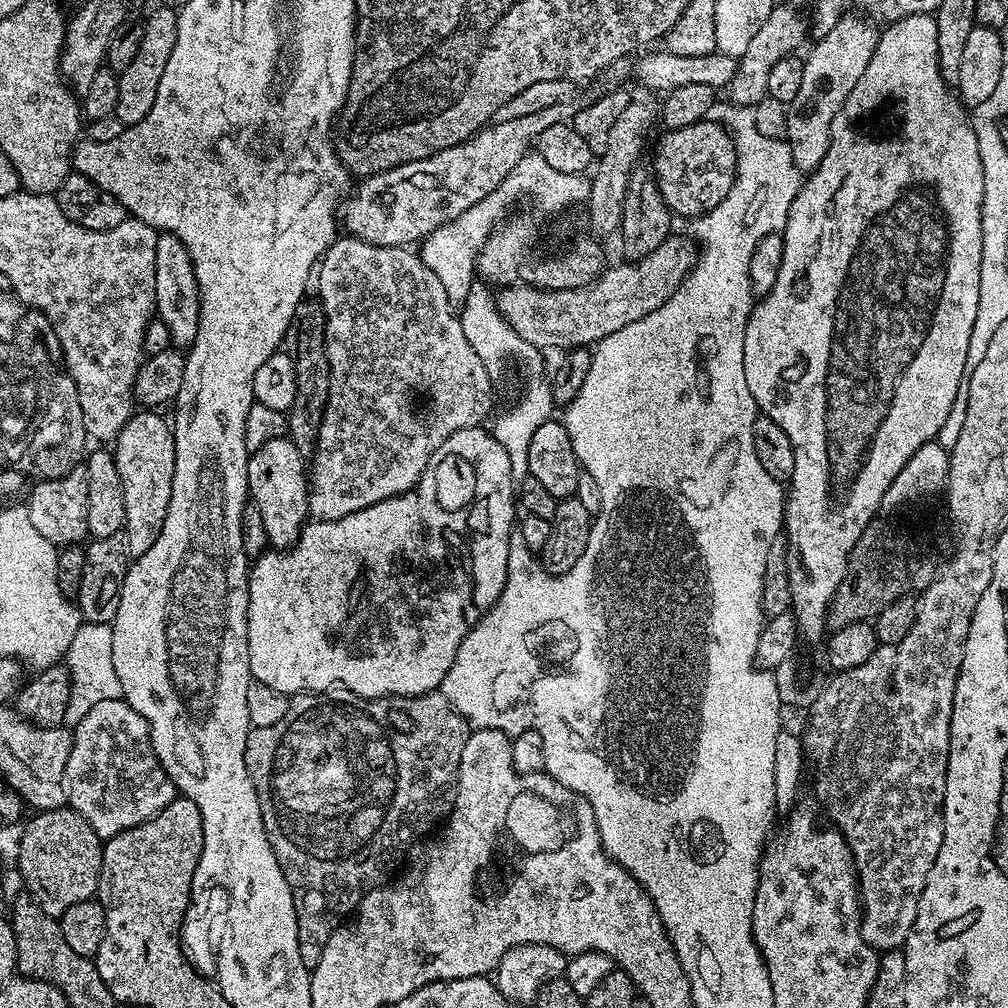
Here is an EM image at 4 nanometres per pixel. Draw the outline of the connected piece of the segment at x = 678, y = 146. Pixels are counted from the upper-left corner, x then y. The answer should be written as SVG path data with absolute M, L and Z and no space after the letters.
M705 118L682 130L665 131L665 136L656 144L650 171L655 176L658 190L673 217L699 218L708 215L710 210L714 210L714 206L718 206L718 202L722 202L722 198L730 194L730 186L736 181L736 141L723 123L713 120Z

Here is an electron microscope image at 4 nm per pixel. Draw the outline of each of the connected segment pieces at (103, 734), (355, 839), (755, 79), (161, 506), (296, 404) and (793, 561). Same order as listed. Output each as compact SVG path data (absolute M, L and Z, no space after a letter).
M118 699L114 701L99 702L78 724L71 729L72 733L72 749L70 750L70 758L66 760L66 774L64 775L64 795L66 797L67 807L73 808L74 811L82 818L86 818L86 822L90 822L90 826L94 830L94 834L98 834L101 838L109 836L117 836L118 833L124 832L127 828L133 828L139 824L144 824L147 820L158 815L170 801L177 799L178 793L167 774L162 770L162 766L158 762L158 758L152 753L152 742L148 738L148 724L142 718L142 714L138 714L131 708L125 700Z
M339 686L327 692L299 693L289 699L285 716L279 722L274 722L274 726L252 728L249 731L246 738L246 766L258 794L266 838L270 838L276 861L292 891L292 901L296 907L298 954L302 954L302 962L309 970L318 966L318 958L322 958L322 950L328 939L363 904L365 896L385 887L393 879L405 853L421 838L427 837L427 832L451 812L462 746L466 746L469 731L468 721L452 708L451 702L439 690L421 696L385 696L382 700L363 700Z
M780 6L773 7L770 18L766 18L766 22L762 22L758 34L754 34L750 46L746 46L746 54L742 54L738 58L736 65L736 73L734 78L730 78L726 89L727 99L733 104L740 105L741 108L751 108L764 101L764 97L768 95L768 75L770 70L774 70L774 66L778 62L782 62L782 58L799 53L800 47L804 44L804 36L809 35L810 28L804 20L799 16L801 14L795 7Z
M156 410L137 411L114 441L118 478L122 478L122 498L126 498L123 532L128 539L129 557L132 558L146 554L146 550L158 542L158 534L162 534L166 510L170 506L176 465L176 437L173 425L169 421L167 424L160 414Z
M315 299L301 300L294 310L294 318L290 318L288 333L284 336L284 344L289 358L294 362L294 402L288 407L287 435L298 446L305 458L311 457L318 438L318 430L322 426L322 418L326 414L326 402L330 398L330 362L326 354L326 317L324 307Z
M914 14L901 20L893 20L885 28L888 29L885 32L881 31L877 35L876 49L870 58L870 66L866 66L866 70L862 73L862 78L858 78L858 86L854 86L854 90L850 90L850 98L846 98L842 110L838 110L838 114L834 114L834 122L830 126L830 146L826 150L826 154L816 171L811 173L801 183L800 190L790 206L788 221L782 233L784 245L782 246L782 258L781 265L778 267L777 281L774 282L773 288L765 296L759 297L753 303L752 313L746 322L744 349L742 350L742 362L746 370L746 386L750 386L750 394L754 394L754 402L757 409L774 422L778 422L778 426L782 426L782 430L786 430L786 438L790 438L790 446L794 450L794 472L784 502L782 536L788 549L786 566L790 574L790 598L792 599L790 611L793 619L796 620L799 635L803 639L806 638L808 640L816 640L820 635L822 635L821 637L825 635L824 615L828 612L828 604L834 598L834 590L838 590L838 586L846 574L850 550L854 550L854 542L858 542L858 538L862 538L866 526L877 519L878 513L881 511L880 503L882 498L886 494L886 490L890 490L890 482L894 482L894 478L898 478L898 470L902 470L902 466L906 466L910 454L914 454L914 450L918 450L918 446L926 446L939 437L936 435L943 430L944 423L952 416L952 407L956 403L958 404L961 399L958 394L958 386L965 383L966 380L964 375L966 350L970 346L970 330L974 330L974 318L978 314L978 270L982 266L983 166L982 158L978 154L978 140L974 138L972 133L972 121L964 105L954 95L949 81L944 80L940 74L940 67L938 66L938 26L935 19L928 14Z

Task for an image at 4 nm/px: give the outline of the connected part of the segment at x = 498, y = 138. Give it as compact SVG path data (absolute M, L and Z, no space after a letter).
M569 98L554 106L546 106L546 110L538 110L538 114L526 114L526 118L493 123L469 140L450 146L430 158L406 162L406 166L363 177L357 183L360 185L356 193L354 188L343 205L343 231L357 240L387 248L419 245L432 231L458 218L470 206L498 189L510 170L539 141L543 132L550 130L550 126L569 123L580 113L582 104L578 101Z

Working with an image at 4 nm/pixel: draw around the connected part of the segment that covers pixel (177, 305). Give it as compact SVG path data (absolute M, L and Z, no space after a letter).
M157 235L154 254L154 298L155 315L170 332L172 348L176 350L191 348L194 338L198 338L200 325L200 287L194 274L194 262L186 246L182 246L177 236Z

